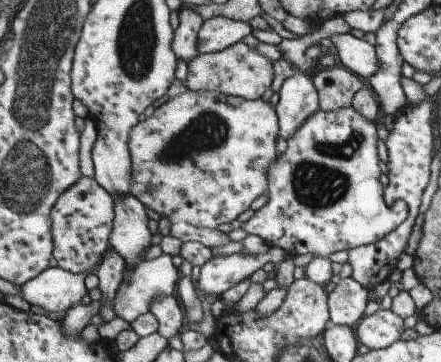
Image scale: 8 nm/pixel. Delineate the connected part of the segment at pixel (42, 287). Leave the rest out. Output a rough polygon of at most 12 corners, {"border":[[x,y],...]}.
{"border":[[48,267],[20,285],[21,297],[64,312],[87,293],[85,276]]}

